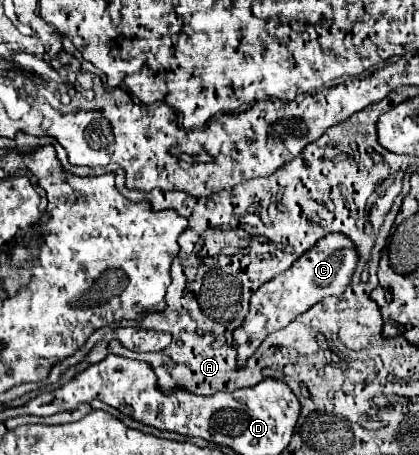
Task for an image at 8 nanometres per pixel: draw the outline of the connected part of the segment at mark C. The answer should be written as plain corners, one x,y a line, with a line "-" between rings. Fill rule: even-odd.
327,233
309,251
305,251
285,273
263,283
251,295
251,311
247,313
245,321
233,331
233,345
237,347
239,367
245,365
247,357
251,357
257,351
257,347
269,333
283,329
299,313
307,311
317,301
329,295
341,295
347,289
357,263
359,263
357,245
343,233

